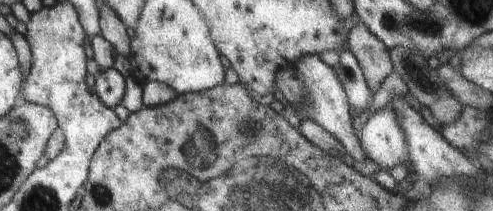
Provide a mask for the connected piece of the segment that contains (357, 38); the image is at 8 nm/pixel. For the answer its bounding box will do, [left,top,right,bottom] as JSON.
[347,19,393,106]

